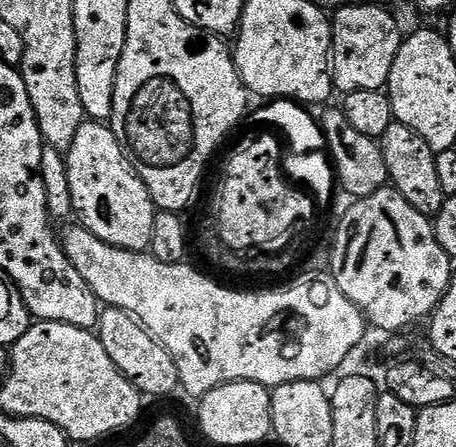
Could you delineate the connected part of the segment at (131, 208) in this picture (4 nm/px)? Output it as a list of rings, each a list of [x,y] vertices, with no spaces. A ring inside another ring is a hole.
[[[84,122],[65,159],[74,219],[113,246],[134,252],[148,251],[157,209],[145,182],[141,182],[134,166],[127,161],[110,127],[103,122]]]

